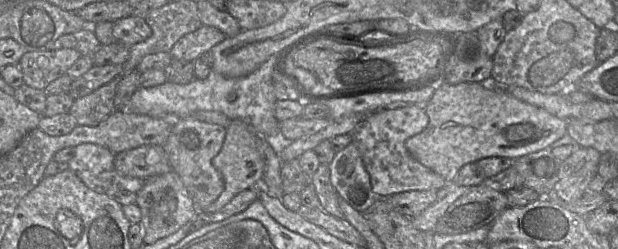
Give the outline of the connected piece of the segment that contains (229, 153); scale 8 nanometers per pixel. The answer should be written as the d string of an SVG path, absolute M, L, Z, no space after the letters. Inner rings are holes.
M240 119L230 121L226 128L223 146L214 158L213 164L223 177L224 189L218 199L206 209L206 212L221 210L234 196L250 187L257 187L261 183L263 160L255 142L254 129L249 123Z

